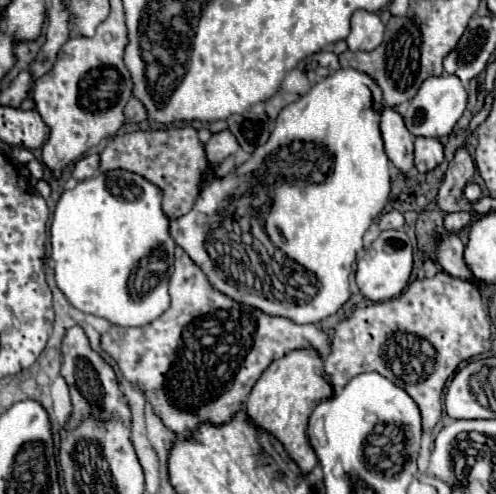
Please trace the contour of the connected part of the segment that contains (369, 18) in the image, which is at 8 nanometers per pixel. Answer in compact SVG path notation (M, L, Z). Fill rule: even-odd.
M358 10L352 16L352 30L346 38L350 50L374 50L384 40L384 22L376 12Z

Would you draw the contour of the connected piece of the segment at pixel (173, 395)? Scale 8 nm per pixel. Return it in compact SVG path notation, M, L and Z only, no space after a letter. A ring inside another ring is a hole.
M176 248L174 254L170 298L170 308L162 316L158 316L158 320L142 328L112 326L106 334L100 336L100 346L116 360L122 378L146 396L146 400L152 404L154 414L164 422L164 426L184 440L190 440L202 424L228 424L236 416L236 412L242 410L252 386L262 376L262 372L286 352L312 348L318 352L320 358L326 358L330 354L332 340L320 324L294 324L284 316L270 316L258 308L228 298L224 292L216 290L210 284L202 268L196 266L190 256L182 252L182 248Z

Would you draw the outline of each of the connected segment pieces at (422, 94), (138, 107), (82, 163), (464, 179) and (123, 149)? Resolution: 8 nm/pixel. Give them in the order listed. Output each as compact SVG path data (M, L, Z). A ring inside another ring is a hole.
M442 74L436 78L428 78L414 100L410 100L410 106L404 114L404 124L412 136L424 136L424 138L442 138L448 136L454 128L454 124L460 120L462 112L466 110L466 90L462 82L456 76Z
M130 98L126 108L124 108L124 118L126 118L126 122L138 124L138 122L146 120L146 110L144 110L144 106L136 98Z
M92 152L92 154L86 154L84 158L80 158L72 170L72 176L82 182L82 180L88 180L92 178L94 174L98 172L98 154Z
M460 148L454 160L448 164L444 182L438 192L438 204L444 212L460 212L460 210L470 208L462 190L472 180L474 172L476 172L476 166L474 166L472 156L468 154L466 148Z
M170 128L154 132L132 132L114 136L108 146L100 152L100 170L128 170L140 174L164 192L162 210L170 220L178 220L188 214L194 200L200 194L200 178L210 168L204 148L198 140L196 128Z

